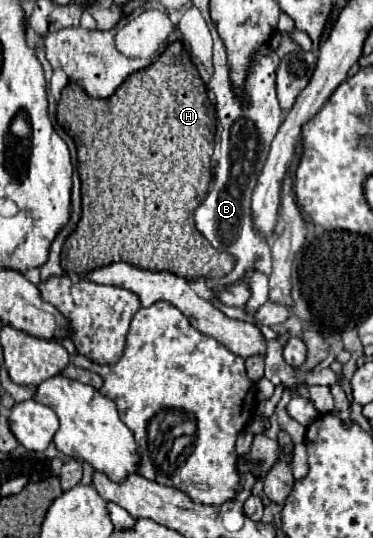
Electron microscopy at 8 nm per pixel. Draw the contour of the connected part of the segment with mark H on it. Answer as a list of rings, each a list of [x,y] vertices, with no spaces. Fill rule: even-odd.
[[[181,42],[169,44],[151,66],[131,74],[111,98],[91,98],[77,82],[69,82],[57,106],[57,122],[77,142],[77,172],[81,178],[81,220],[61,248],[65,272],[83,276],[119,260],[143,270],[165,270],[185,280],[197,280],[199,276],[219,278],[233,270],[235,256],[213,248],[193,224],[193,212],[205,200],[213,178],[211,156],[217,118],[207,98],[207,88],[185,48],[181,66]]]

